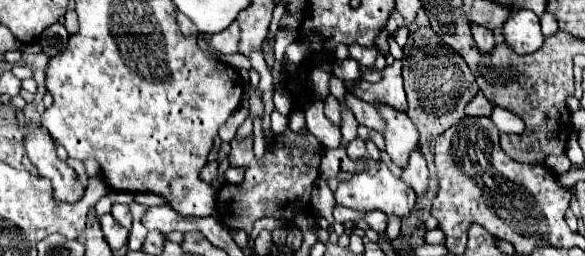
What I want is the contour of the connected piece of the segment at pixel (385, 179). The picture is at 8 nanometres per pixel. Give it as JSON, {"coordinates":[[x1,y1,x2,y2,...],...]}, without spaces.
{"coordinates":[[382,162,378,168,378,174,370,176,366,170,362,174,356,174,350,182,340,184,338,190,335,191,334,197,338,204,342,206,350,206,350,208,358,208,364,212,372,212,372,210,380,210,384,214,394,214,398,218,404,218,412,212,414,202,416,202,416,194,412,192,412,188,408,188,402,180,394,178,392,172,388,170,388,166]]}

